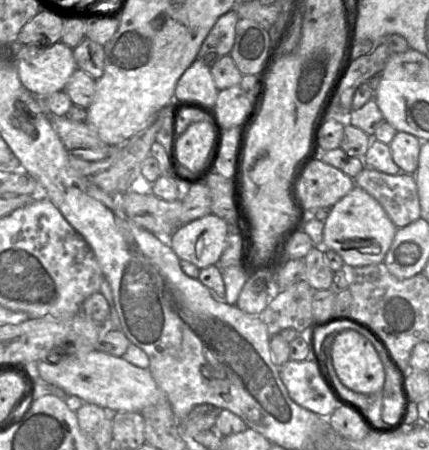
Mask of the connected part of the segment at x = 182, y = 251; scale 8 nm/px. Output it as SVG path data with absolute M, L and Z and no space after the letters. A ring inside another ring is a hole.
M211 213L181 225L166 239L180 260L203 269L218 265L232 229L224 219Z

